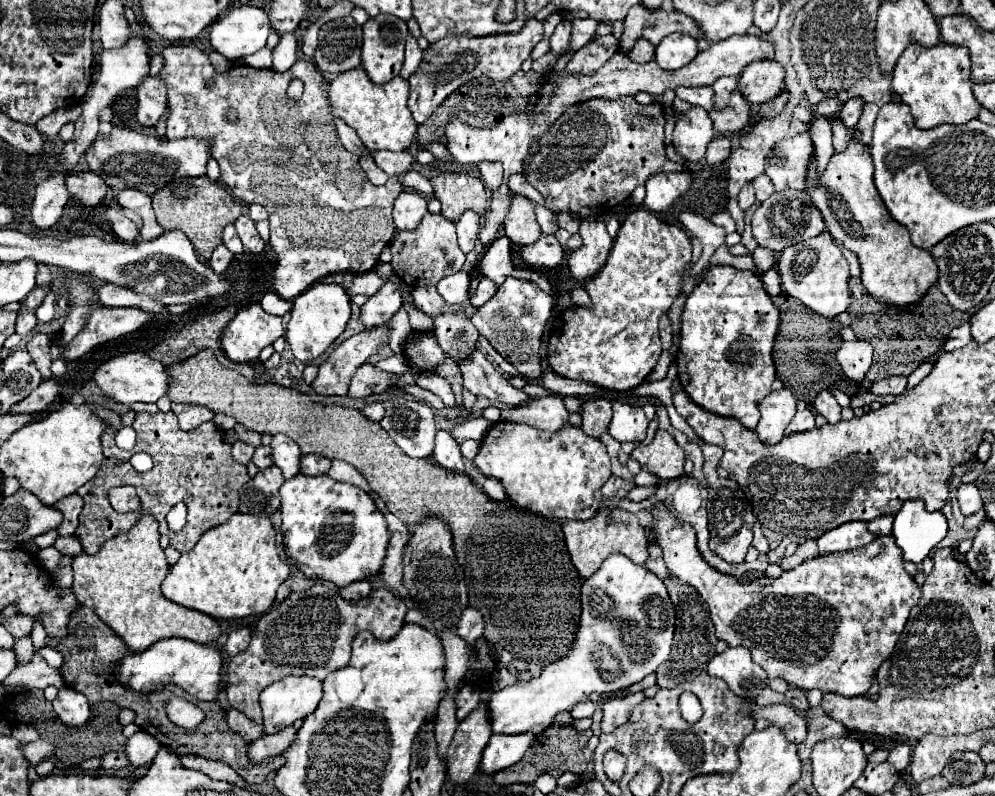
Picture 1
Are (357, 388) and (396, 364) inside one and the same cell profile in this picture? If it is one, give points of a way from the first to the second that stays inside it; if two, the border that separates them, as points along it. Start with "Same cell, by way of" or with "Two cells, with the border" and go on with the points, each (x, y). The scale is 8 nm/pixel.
Two cells, with the border (373, 364), (379, 370), (398, 374), (399, 376), (405, 374), (409, 369)

